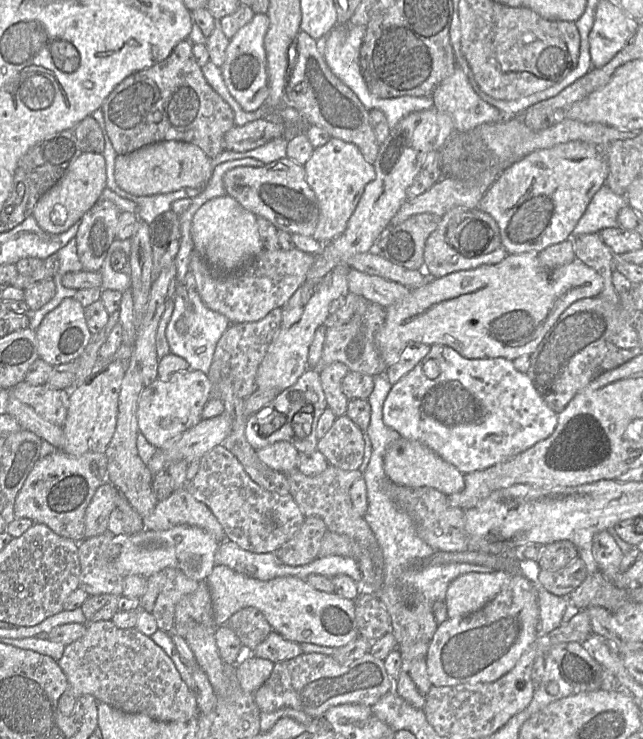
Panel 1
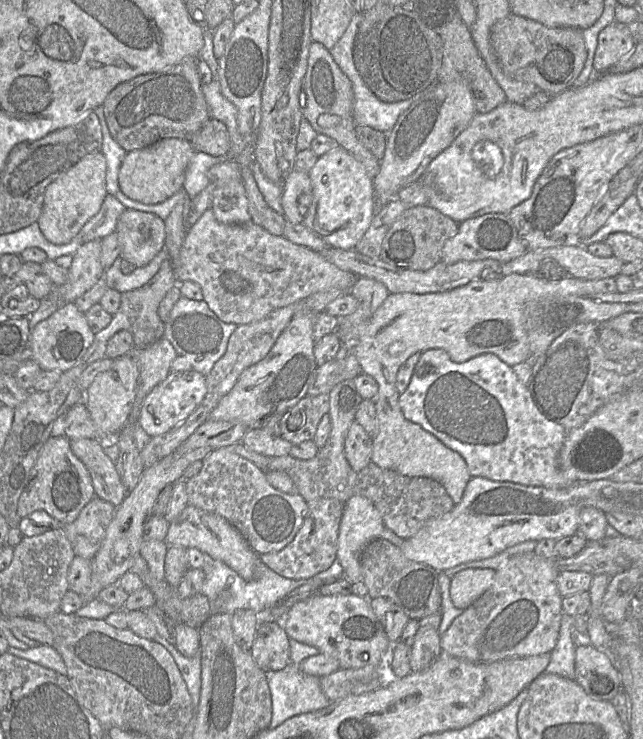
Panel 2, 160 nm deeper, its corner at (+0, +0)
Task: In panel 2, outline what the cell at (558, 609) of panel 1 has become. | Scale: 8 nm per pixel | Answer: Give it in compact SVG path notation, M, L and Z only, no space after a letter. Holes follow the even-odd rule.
M563 613L559 637L556 646L550 652L551 658L548 673L564 674L569 679L575 680L575 650L576 645L572 640L572 625L574 617Z

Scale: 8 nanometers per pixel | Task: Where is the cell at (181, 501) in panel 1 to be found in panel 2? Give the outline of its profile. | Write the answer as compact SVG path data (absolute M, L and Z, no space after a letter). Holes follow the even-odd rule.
M188 504L183 511L169 522L165 543L185 549L197 548L209 554L237 572L245 580L252 580L258 574L258 555L247 543L243 535L222 516Z

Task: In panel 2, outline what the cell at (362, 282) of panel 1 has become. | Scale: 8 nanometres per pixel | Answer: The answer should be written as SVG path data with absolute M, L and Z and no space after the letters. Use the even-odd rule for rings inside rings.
M208 209L200 217L200 219L189 228L186 233L185 240L183 242L179 260L174 263L174 276L176 279L176 284L183 283L185 281L192 281L201 287L203 300L207 303L210 310L223 322L233 323L236 325L244 325L252 322L259 321L269 315L276 309L294 304L301 299L304 299L317 292L332 290L332 289L342 289L350 290L359 278L352 272L344 271L339 269L336 265L329 262L323 255L319 252L315 252L304 246L294 244L284 238L283 236L274 236L265 230L262 226L256 225L252 221L246 224L224 224L216 220L212 209Z

